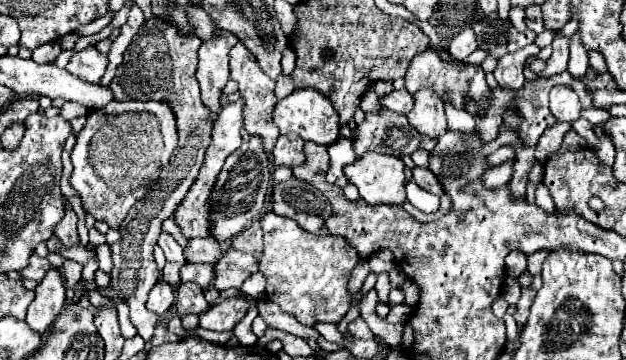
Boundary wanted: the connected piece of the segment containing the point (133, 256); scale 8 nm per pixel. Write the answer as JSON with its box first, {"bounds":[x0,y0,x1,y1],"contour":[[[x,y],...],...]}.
{"bounds":[110,17,212,341],"contour":[[[160,17],[148,19],[140,31],[134,35],[134,41],[126,49],[126,57],[118,67],[118,73],[110,85],[114,93],[114,101],[166,101],[172,105],[178,121],[180,141],[176,151],[170,157],[170,165],[160,171],[158,181],[150,187],[150,191],[128,211],[120,225],[120,239],[112,245],[112,281],[110,285],[120,291],[120,297],[130,307],[130,321],[138,329],[138,335],[144,341],[150,341],[154,335],[154,327],[158,323],[158,315],[146,309],[146,297],[160,273],[156,269],[156,261],[152,249],[158,241],[158,233],[162,231],[162,221],[176,211],[176,205],[188,193],[190,185],[196,181],[196,175],[204,163],[204,153],[210,145],[212,121],[210,113],[200,101],[200,89],[196,81],[196,63],[198,63],[198,47],[202,41],[188,33],[180,33],[172,21],[164,21]]]}

